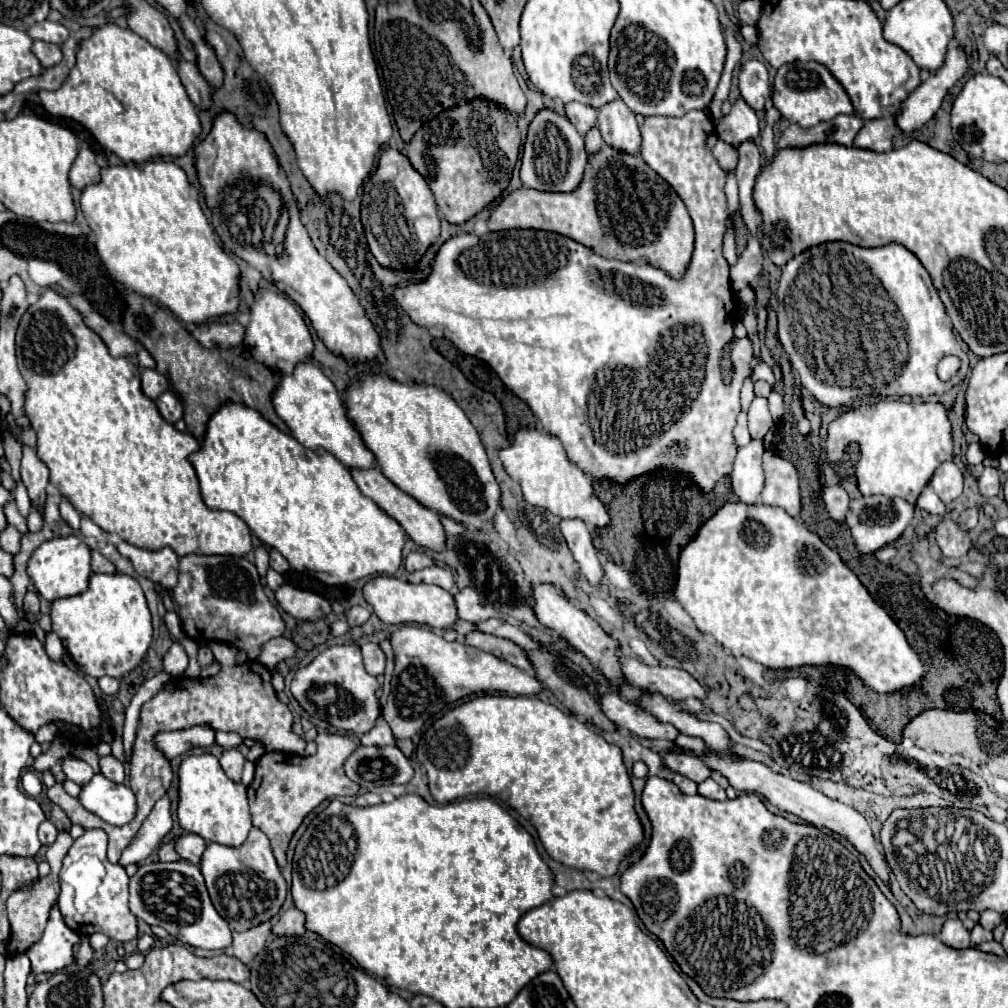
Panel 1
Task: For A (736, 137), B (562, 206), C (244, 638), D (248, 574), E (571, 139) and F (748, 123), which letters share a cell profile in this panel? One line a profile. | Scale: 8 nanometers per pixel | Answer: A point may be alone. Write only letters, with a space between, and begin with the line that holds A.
A F
B
C D
E

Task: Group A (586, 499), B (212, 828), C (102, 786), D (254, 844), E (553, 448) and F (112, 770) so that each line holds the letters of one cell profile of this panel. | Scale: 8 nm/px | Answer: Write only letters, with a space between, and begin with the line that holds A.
A E
B
C
D
F

